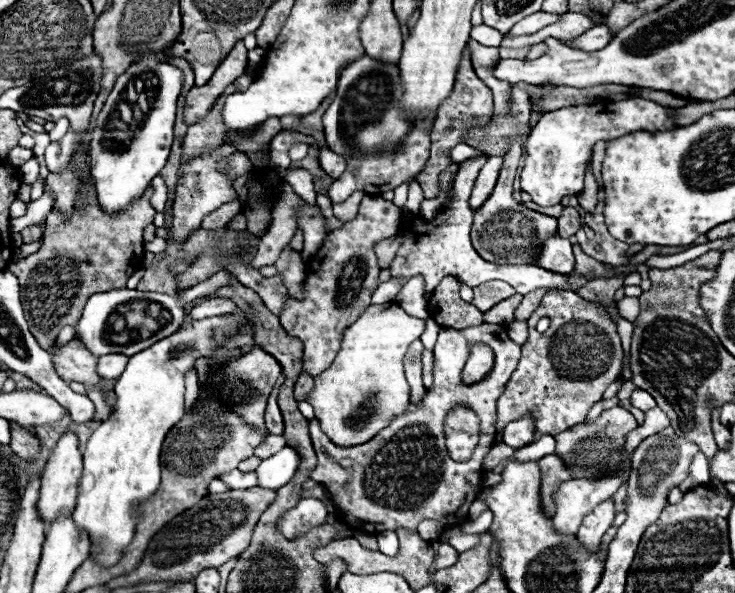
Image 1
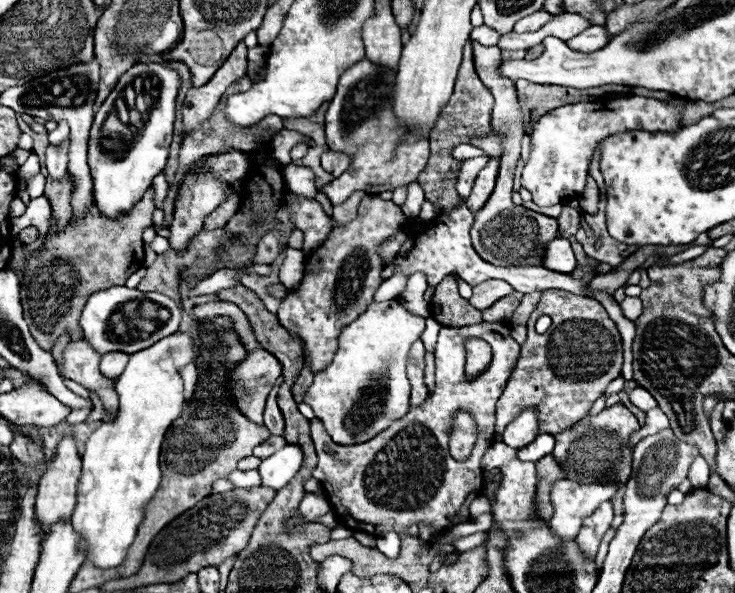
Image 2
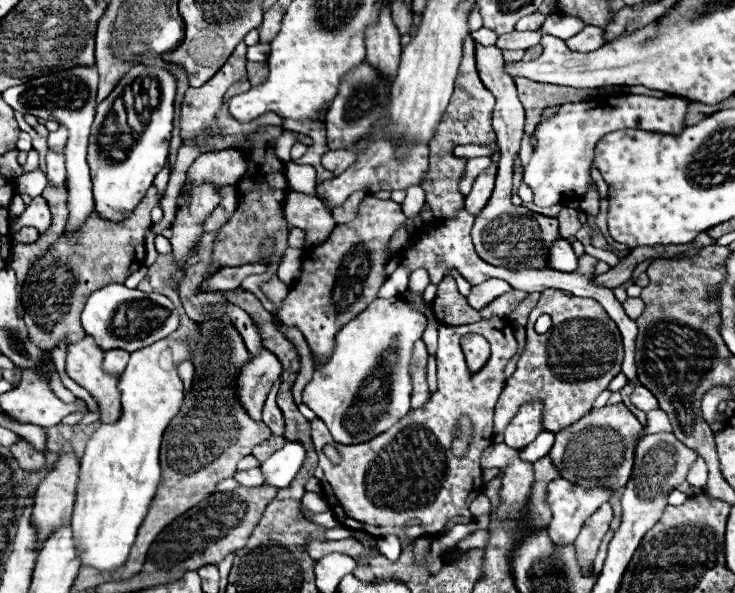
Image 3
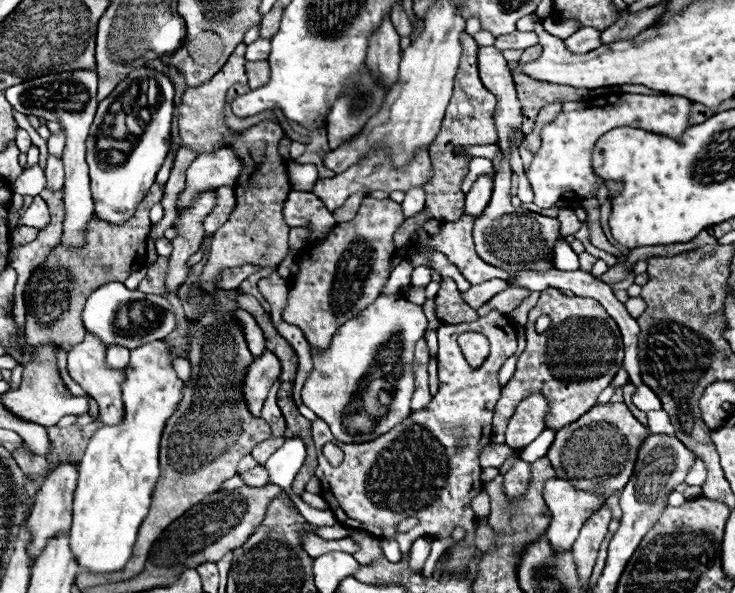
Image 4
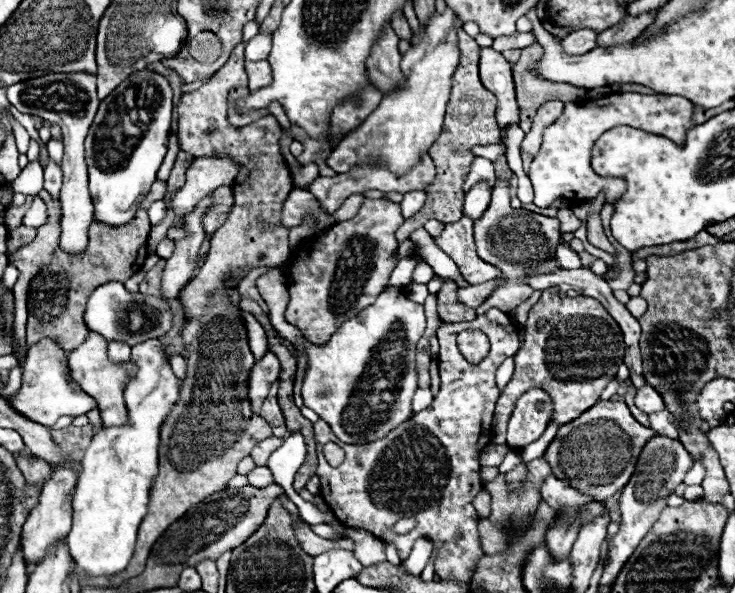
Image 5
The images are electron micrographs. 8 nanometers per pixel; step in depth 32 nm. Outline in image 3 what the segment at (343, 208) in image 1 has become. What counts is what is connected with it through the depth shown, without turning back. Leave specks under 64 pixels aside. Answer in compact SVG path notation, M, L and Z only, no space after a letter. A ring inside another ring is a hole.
M354 192L354 194L352 194L352 196L342 204L342 206L334 208L334 210L332 210L332 216L334 216L336 224L348 224L350 220L354 220L356 214L358 214L360 200L362 200L364 196L366 196L364 192Z

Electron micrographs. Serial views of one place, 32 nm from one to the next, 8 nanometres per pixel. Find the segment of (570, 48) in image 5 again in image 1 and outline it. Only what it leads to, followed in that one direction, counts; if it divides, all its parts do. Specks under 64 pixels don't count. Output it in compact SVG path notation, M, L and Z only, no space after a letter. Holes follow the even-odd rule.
M598 24L596 28L584 32L582 36L578 36L574 42L576 42L576 48L584 50L584 52L594 52L594 50L600 50L604 48L610 40L612 40L612 30L606 26L606 24Z

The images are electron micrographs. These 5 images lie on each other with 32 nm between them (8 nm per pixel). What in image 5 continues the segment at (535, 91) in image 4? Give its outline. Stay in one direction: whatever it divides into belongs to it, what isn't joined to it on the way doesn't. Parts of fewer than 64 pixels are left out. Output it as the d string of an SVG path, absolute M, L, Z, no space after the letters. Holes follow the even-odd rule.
M536 42L522 50L520 60L514 64L514 82L516 82L516 98L520 104L520 128L524 132L530 132L532 118L536 116L536 110L550 102L550 100L562 100L562 102L576 102L586 96L584 90L578 90L570 84L552 84L548 80L540 80L538 76L532 76L528 72L528 64L534 64L544 54L544 48Z

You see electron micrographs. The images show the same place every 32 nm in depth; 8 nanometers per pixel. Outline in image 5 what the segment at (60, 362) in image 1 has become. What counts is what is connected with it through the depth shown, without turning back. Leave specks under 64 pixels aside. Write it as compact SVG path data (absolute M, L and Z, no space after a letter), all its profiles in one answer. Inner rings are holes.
M90 332L88 338L68 354L68 368L70 368L74 382L80 384L86 394L96 398L100 414L102 414L102 424L104 426L120 426L120 424L126 424L124 384L128 382L128 376L136 370L136 366L132 362L126 362L122 366L110 364L106 348L108 348L106 340L102 336L96 336L96 332Z

